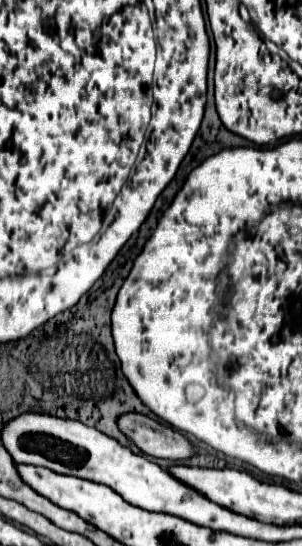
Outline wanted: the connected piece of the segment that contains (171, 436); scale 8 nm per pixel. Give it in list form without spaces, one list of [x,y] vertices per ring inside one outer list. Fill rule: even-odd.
[[[126,414],[118,420],[118,426],[120,430],[148,456],[154,456],[154,458],[164,458],[164,460],[186,460],[186,458],[192,458],[196,456],[196,448],[194,444],[178,430],[174,430],[172,426],[168,424],[160,424],[158,420],[152,420],[148,416],[142,416],[142,414]]]

